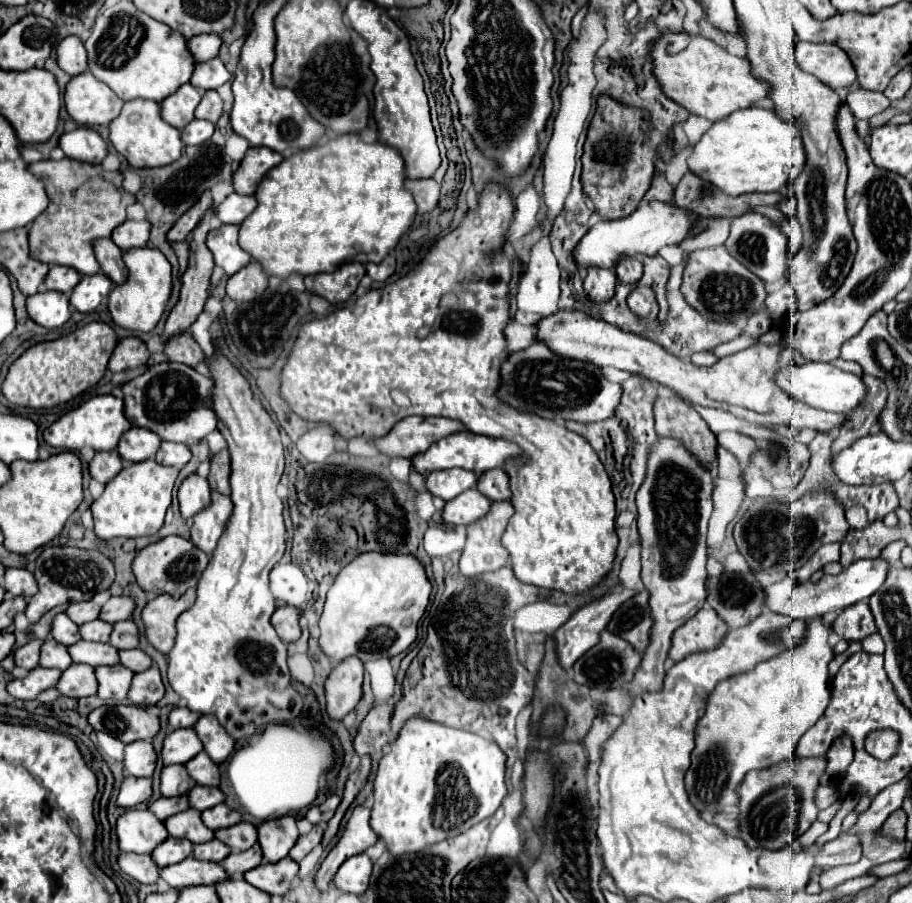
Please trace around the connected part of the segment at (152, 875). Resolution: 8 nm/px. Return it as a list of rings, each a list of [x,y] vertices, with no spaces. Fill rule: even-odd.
[[[119,854],[119,868],[141,884],[155,884],[159,868],[149,854]]]

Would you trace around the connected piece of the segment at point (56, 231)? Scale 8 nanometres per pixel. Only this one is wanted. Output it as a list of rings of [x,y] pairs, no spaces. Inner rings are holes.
[[[71,158],[63,160],[41,160],[29,166],[29,170],[43,180],[47,196],[49,196],[49,208],[33,222],[29,230],[29,250],[33,258],[43,260],[47,264],[61,264],[75,268],[79,274],[97,274],[99,262],[95,260],[93,252],[93,242],[97,238],[111,238],[111,232],[127,220],[127,206],[135,204],[135,196],[123,188],[123,176],[121,172],[105,172],[101,164],[89,164],[89,162],[79,162]]]

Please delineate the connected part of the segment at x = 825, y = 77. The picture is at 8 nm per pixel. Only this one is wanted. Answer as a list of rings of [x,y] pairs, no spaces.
[[[797,42],[793,58],[803,72],[813,74],[835,92],[845,92],[857,80],[847,52],[841,50],[837,44]]]

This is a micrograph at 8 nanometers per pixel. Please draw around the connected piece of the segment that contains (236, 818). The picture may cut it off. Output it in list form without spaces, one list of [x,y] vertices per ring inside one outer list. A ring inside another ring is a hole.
[[[217,804],[205,812],[201,812],[201,818],[205,822],[207,828],[211,830],[219,830],[219,828],[229,828],[233,824],[239,824],[241,822],[241,814],[227,808],[225,804]]]

